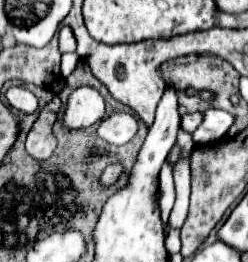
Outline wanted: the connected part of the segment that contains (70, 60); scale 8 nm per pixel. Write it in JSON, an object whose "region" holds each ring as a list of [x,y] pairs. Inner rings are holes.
{"region":[[[64,53],[62,55],[62,65],[60,65],[60,75],[66,79],[74,69],[76,69],[76,63],[78,63],[78,53]]]}

